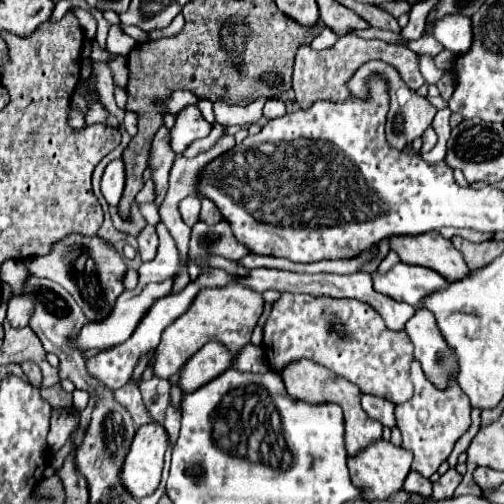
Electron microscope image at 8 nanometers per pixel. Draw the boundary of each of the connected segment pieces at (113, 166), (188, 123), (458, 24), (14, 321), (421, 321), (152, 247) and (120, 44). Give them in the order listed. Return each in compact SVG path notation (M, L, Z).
M121 158L113 160L107 164L103 178L101 178L101 194L105 196L109 206L117 206L121 192L125 186L125 172L123 172L123 162Z
M191 104L175 114L175 126L171 128L171 148L175 154L181 154L191 142L207 136L211 124L203 118L201 110Z
M447 14L447 18L439 18L435 22L433 36L445 50L463 54L471 46L471 20L463 14Z
M13 298L9 302L9 308L7 308L7 320L11 326L15 328L21 328L29 322L29 316L31 316L31 310L33 310L33 304L29 298Z
M417 308L405 330L415 346L415 358L421 362L427 378L435 386L445 388L449 374L457 368L457 360L451 356L433 314Z
M147 224L139 234L137 234L137 242L139 242L139 254L145 260L153 260L155 252L157 252L157 234L155 228L151 224Z
M121 24L111 26L109 36L107 36L107 50L109 50L109 52L113 52L113 54L121 54L121 56L127 56L127 54L133 50L135 44L137 44L137 42L135 42L131 36L123 34Z

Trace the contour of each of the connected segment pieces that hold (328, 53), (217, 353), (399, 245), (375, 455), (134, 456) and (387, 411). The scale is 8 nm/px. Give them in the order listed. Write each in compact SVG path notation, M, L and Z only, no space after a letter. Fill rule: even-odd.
M343 34L337 38L337 42L331 48L325 50L313 50L311 46L303 44L297 50L295 56L295 66L293 66L293 90L295 90L295 100L301 108L311 108L313 102L317 100L329 100L329 102L343 102L351 96L347 90L347 80L353 76L353 72L365 64L367 60L383 60L391 66L395 66L403 82L411 86L411 90L417 90L419 86L425 84L423 76L419 74L419 54L409 50L407 46L397 46L397 44L387 44L383 40L363 40L355 34Z
M219 342L205 344L179 370L179 380L177 380L179 390L183 394L191 394L193 390L211 382L215 376L231 368L231 358L233 354Z
M431 230L431 234L417 236L391 236L389 246L403 262L433 268L449 282L457 282L471 274L461 252L455 250L451 240L443 238L435 230Z
M379 438L375 442L371 442L371 446L365 446L359 454L349 456L347 466L349 466L349 472L351 472L353 484L365 490L365 494L363 494L365 500L369 500L369 502L385 500L391 494L401 490L405 476L411 470L411 452L403 450L401 446L393 446L389 440Z
M149 422L137 428L123 466L123 484L135 498L153 494L155 488L159 486L163 454L169 444L171 442L165 426Z
M363 394L363 396L361 396L361 406L363 406L363 410L365 410L371 418L379 420L383 426L389 426L389 428L395 426L395 416L393 416L395 404L387 402L385 398L377 398L377 396L367 396L367 394Z

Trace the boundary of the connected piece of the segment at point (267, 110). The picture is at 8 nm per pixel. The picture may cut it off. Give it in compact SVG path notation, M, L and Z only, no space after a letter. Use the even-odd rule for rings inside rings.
M271 98L271 100L267 100L267 102L265 102L265 108L263 108L263 116L265 116L265 118L273 120L273 118L283 116L283 114L285 114L285 104L283 104L281 100Z

